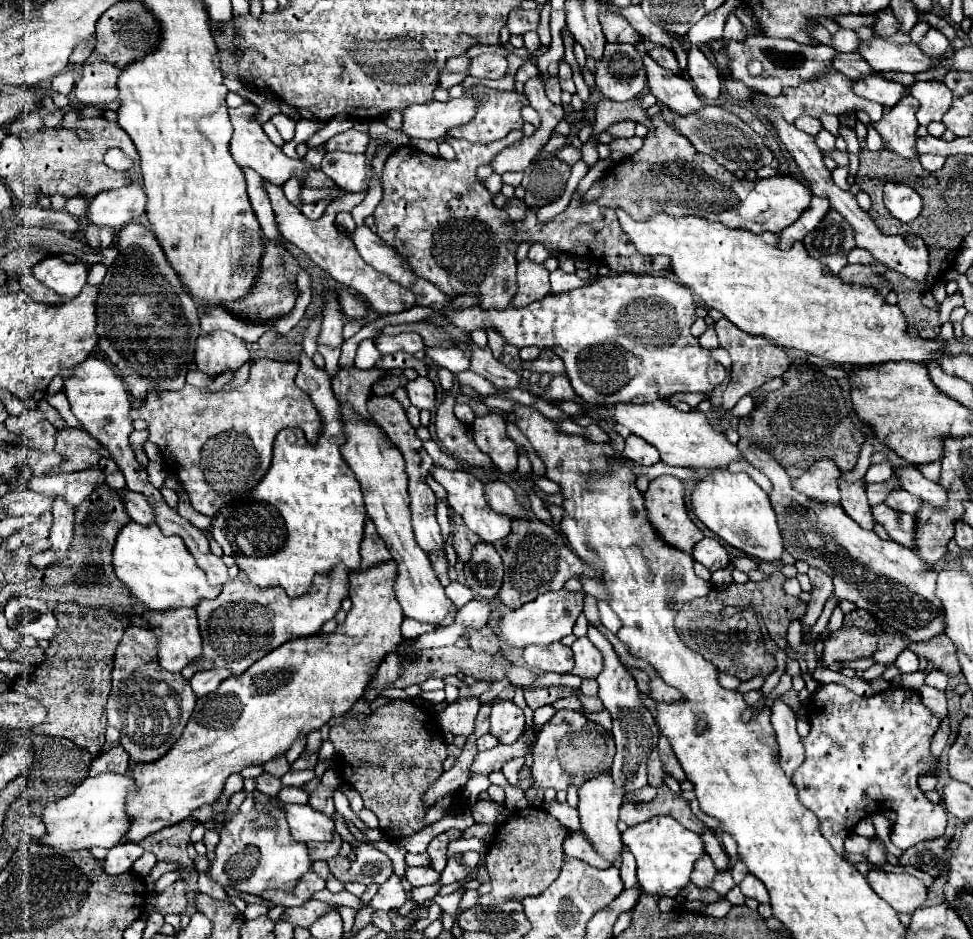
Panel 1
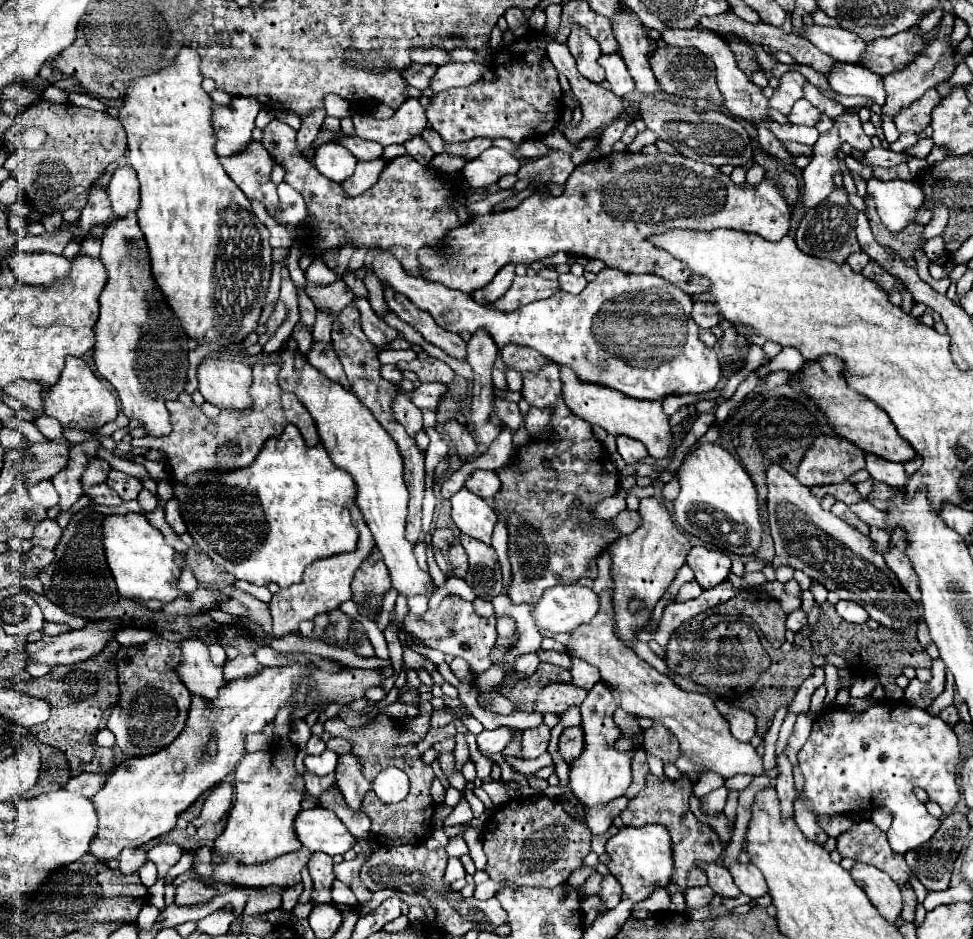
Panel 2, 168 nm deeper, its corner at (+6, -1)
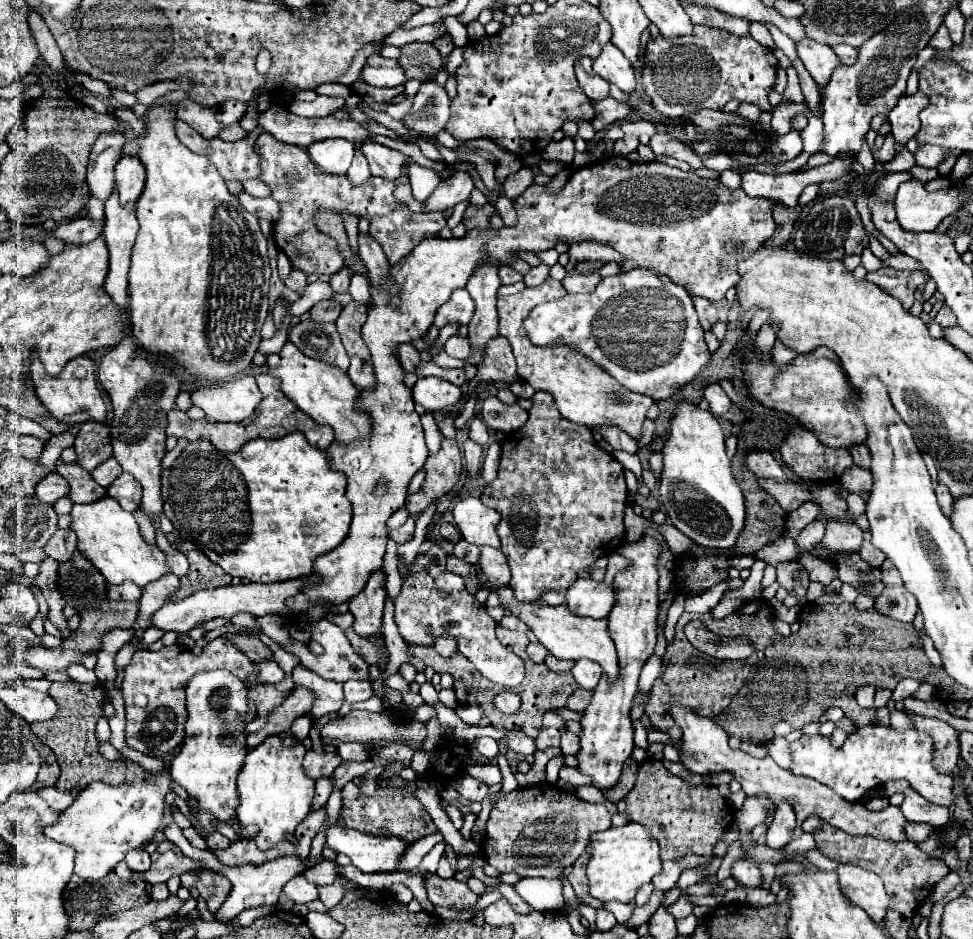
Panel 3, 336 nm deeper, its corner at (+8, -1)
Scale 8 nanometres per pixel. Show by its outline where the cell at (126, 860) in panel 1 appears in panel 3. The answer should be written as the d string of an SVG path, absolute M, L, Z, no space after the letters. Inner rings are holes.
M145 848L143 850L131 850L131 852L127 852L125 862L127 862L127 866L133 872L147 872L149 866L151 866L151 858L149 858L149 852Z

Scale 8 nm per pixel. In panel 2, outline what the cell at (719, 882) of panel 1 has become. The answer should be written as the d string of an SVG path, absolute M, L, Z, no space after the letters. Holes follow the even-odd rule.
M711 886L687 888L687 892L685 892L685 902L687 902L687 908L701 908L701 906L709 904L713 896L715 896L715 892L711 890Z

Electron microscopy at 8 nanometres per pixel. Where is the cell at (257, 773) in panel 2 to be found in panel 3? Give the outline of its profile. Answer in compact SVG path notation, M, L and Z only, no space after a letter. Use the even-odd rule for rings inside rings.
M283 732L265 738L257 748L247 754L245 766L237 778L237 788L241 794L241 806L237 810L239 824L255 824L261 832L255 842L261 850L273 848L277 842L285 840L311 812L311 802L315 794L313 778L307 778L303 770L305 746L293 736L293 732Z

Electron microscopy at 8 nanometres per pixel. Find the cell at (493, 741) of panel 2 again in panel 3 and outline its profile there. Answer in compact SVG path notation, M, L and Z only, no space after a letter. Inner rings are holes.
M509 730L507 736L505 736L505 742L509 746L509 750L517 752L517 754L535 754L535 740L533 738L527 738L523 732L519 730Z

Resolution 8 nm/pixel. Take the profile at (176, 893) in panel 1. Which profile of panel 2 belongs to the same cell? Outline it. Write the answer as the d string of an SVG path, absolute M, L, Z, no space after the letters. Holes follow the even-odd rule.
M177 886L177 894L175 894L175 904L177 906L187 906L187 904L199 904L205 902L209 898L213 898L217 892L207 890L205 886Z

